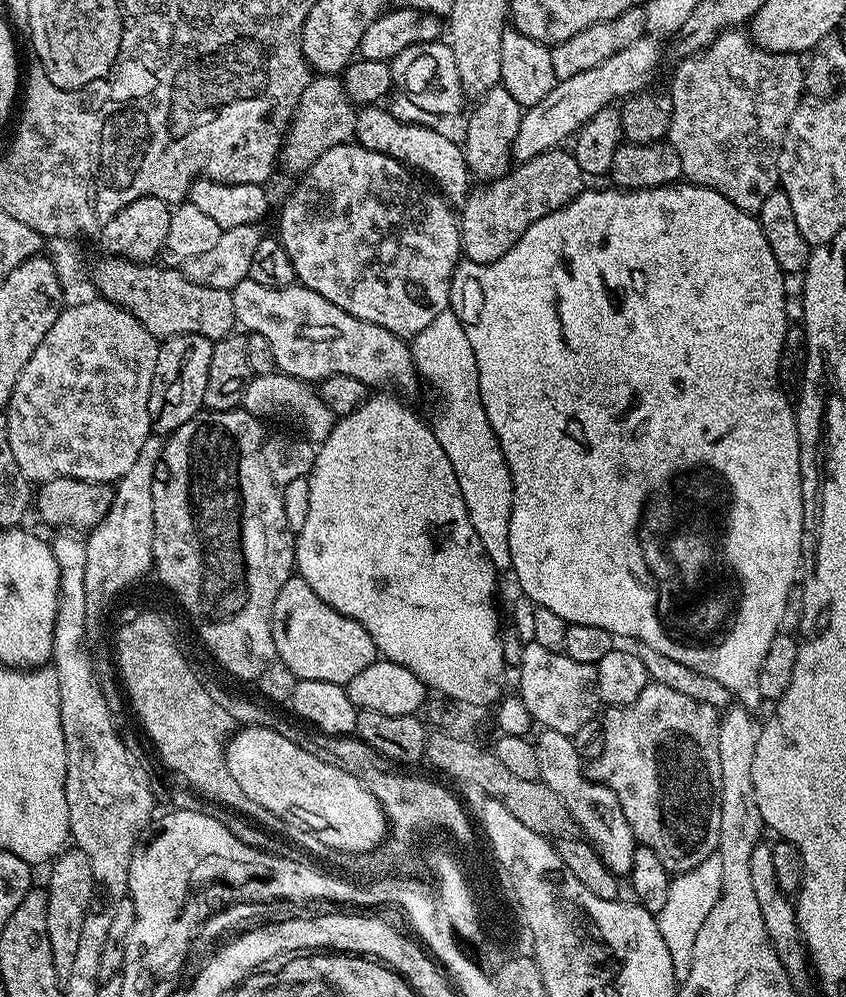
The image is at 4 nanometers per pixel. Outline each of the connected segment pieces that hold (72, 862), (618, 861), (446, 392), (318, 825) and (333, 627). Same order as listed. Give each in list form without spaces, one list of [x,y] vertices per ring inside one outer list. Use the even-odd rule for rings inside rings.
[[[72,846],[51,861],[52,873],[48,876],[46,891],[48,894],[48,913],[46,930],[50,934],[50,954],[54,954],[54,970],[61,978],[66,978],[74,966],[74,957],[78,951],[78,938],[82,935],[82,918],[89,904],[93,903],[94,881],[90,858],[82,850]]]
[[[549,728],[539,734],[541,736],[535,737],[534,743],[540,781],[562,798],[566,810],[570,810],[573,825],[584,831],[583,839],[591,844],[605,866],[618,878],[627,877],[638,845],[634,830],[630,830],[630,822],[626,822],[626,814],[622,814],[622,805],[618,803],[618,798],[614,798],[614,790],[588,777],[585,761],[581,760],[578,750],[574,750],[571,736],[558,734],[558,730]]]
[[[449,310],[438,314],[438,318],[434,318],[426,330],[411,337],[410,347],[419,379],[423,383],[425,380],[436,395],[436,405],[430,415],[432,432],[438,438],[442,450],[446,450],[450,466],[454,466],[458,490],[462,490],[470,522],[474,522],[474,530],[478,530],[478,538],[482,538],[482,550],[486,550],[497,573],[507,573],[512,566],[512,475],[502,454],[502,446],[490,426],[490,418],[486,418],[486,410],[482,406],[474,346],[470,346],[470,338],[466,338],[466,330],[456,313]]]
[[[241,727],[229,739],[224,757],[230,774],[234,774],[234,782],[238,782],[238,787],[246,793],[246,798],[258,802],[258,806],[270,810],[270,814],[314,833],[326,846],[346,852],[374,851],[389,833],[387,814],[384,813],[379,798],[358,778],[340,770],[338,766],[327,764],[321,758],[308,754],[306,750],[302,750],[302,746],[294,746],[290,738],[282,738],[282,734],[278,734],[273,728]]]
[[[293,574],[274,598],[272,633],[279,663],[290,666],[297,680],[345,685],[378,658],[370,634],[354,618],[338,614],[334,606],[326,606],[298,574]]]

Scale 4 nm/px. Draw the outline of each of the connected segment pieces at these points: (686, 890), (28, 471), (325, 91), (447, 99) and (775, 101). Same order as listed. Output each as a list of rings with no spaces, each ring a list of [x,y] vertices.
[[[715,852],[706,858],[706,862],[698,862],[685,872],[672,876],[670,890],[666,890],[666,902],[654,919],[662,934],[662,942],[666,942],[666,950],[670,950],[670,962],[674,964],[677,981],[690,974],[690,962],[694,962],[694,941],[698,939],[698,929],[706,922],[710,910],[714,910],[714,902],[718,902],[718,894],[722,894],[722,858]]]
[[[97,298],[92,302],[87,302],[86,305],[65,307],[61,310],[54,326],[50,326],[50,330],[46,330],[46,338],[42,338],[42,342],[38,342],[38,350],[34,350],[34,354],[31,356],[30,362],[26,362],[22,374],[18,374],[18,382],[14,382],[14,394],[10,394],[6,405],[10,450],[14,450],[14,462],[18,462],[18,470],[22,470],[24,477],[36,486],[50,482],[54,478],[74,478],[107,485],[121,480],[126,474],[126,470],[130,470],[134,458],[138,458],[138,450],[142,450],[148,437],[153,435],[148,403],[159,349],[160,344],[157,337],[151,336],[146,330],[146,326],[142,326],[142,322],[138,322],[138,318],[134,318],[126,309],[111,304],[106,299]]]
[[[316,74],[309,79],[302,98],[298,98],[296,113],[292,115],[290,131],[280,149],[282,168],[295,174],[303,174],[326,150],[339,144],[347,144],[356,134],[357,105],[350,102],[343,79],[336,74]]]
[[[431,40],[406,46],[406,50],[402,50],[402,54],[395,56],[390,63],[393,85],[408,95],[408,100],[414,107],[421,108],[432,116],[452,116],[466,104],[466,97],[460,91],[458,82],[458,66],[446,42]]]
[[[744,30],[721,32],[719,36],[714,38],[714,42],[710,42],[708,48],[703,48],[700,52],[695,52],[693,56],[683,57],[677,63],[680,65],[677,66],[676,73],[672,76],[672,88],[670,87],[672,117],[670,118],[670,130],[668,131],[666,140],[667,143],[674,146],[674,150],[678,150],[678,159],[681,160],[682,170],[684,171],[683,179],[687,183],[697,184],[703,188],[714,190],[718,194],[722,194],[722,198],[730,198],[730,202],[734,202],[734,206],[738,206],[738,210],[756,214],[759,213],[762,202],[766,202],[766,198],[770,198],[770,194],[777,191],[780,182],[778,158],[782,150],[786,126],[790,122],[794,110],[800,107],[802,97],[805,95],[804,70],[806,64],[795,52],[771,52],[769,48],[758,47],[752,41],[752,37],[747,31],[740,31]]]

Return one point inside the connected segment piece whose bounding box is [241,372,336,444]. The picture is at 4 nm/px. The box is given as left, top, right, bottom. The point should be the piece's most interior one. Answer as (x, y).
(276, 396)

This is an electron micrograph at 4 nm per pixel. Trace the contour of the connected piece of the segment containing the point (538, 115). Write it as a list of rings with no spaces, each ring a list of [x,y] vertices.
[[[645,34],[638,38],[638,42],[633,42],[630,46],[625,46],[623,50],[618,50],[606,62],[601,62],[599,66],[594,66],[590,70],[585,70],[583,74],[574,74],[574,78],[557,80],[554,90],[542,98],[542,102],[529,104],[523,109],[524,117],[518,126],[518,138],[514,149],[514,156],[517,161],[523,162],[534,158],[538,154],[548,152],[552,148],[558,148],[567,145],[575,137],[577,130],[584,125],[598,110],[615,105],[632,95],[633,92],[641,91],[645,87],[644,82],[648,75],[656,68],[656,63],[660,60],[661,41],[651,34]]]

